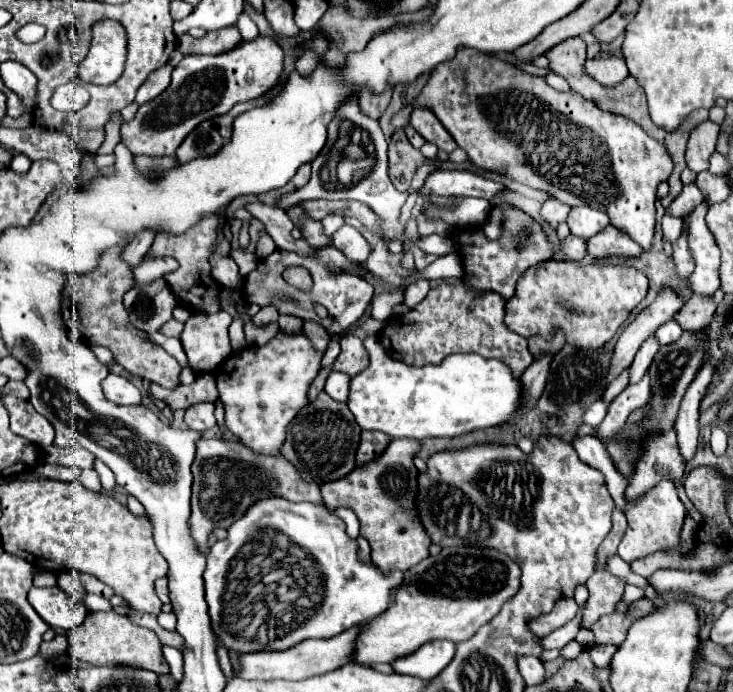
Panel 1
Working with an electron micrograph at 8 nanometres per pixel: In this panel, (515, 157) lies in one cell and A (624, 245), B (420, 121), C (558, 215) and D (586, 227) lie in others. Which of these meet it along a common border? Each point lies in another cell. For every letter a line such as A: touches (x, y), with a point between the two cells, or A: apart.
A: touches (628, 235)
B: touches (440, 122)
C: touches (560, 202)
D: touches (595, 209)

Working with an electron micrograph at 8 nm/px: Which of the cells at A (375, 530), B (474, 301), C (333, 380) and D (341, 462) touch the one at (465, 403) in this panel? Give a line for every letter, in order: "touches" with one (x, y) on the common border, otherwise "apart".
A: touches (406, 437)
B: touches (444, 357)
C: touches (348, 389)
D: touches (353, 416)

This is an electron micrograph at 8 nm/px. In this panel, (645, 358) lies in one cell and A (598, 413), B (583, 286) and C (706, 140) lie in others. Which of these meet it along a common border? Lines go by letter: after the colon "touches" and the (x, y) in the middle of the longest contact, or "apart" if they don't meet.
A: apart
B: apart
C: apart

